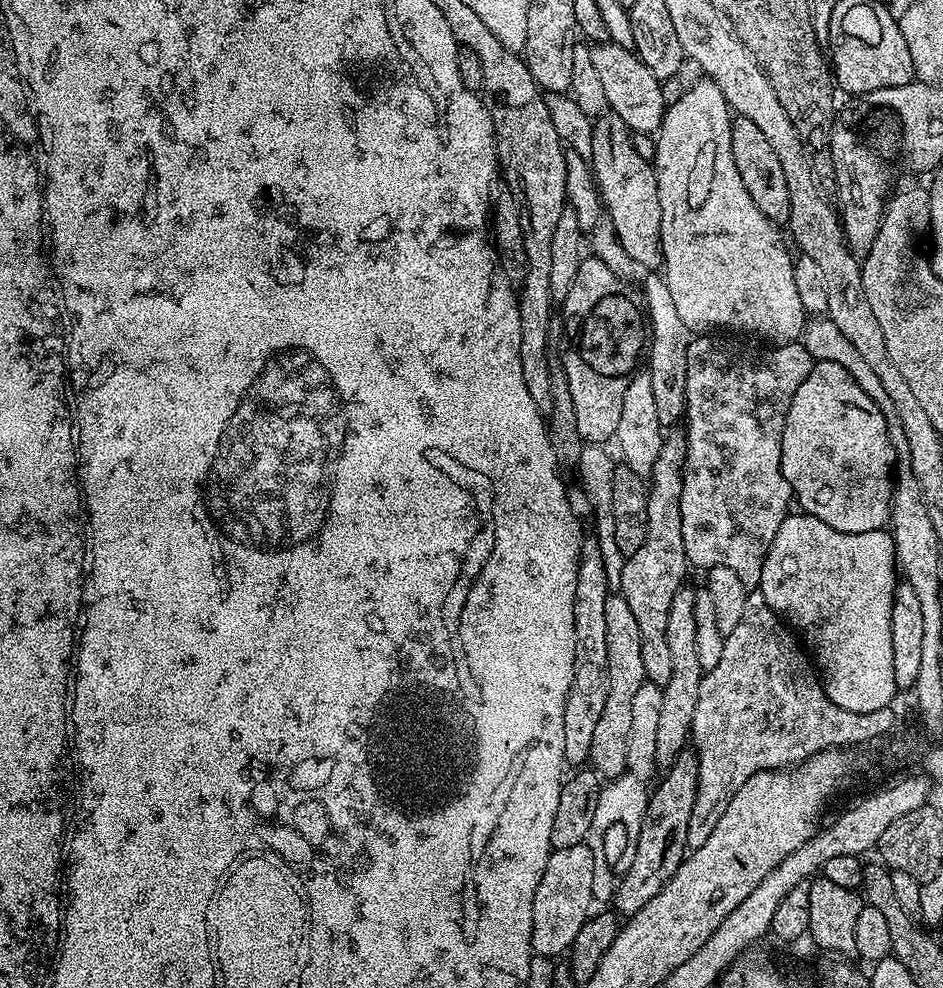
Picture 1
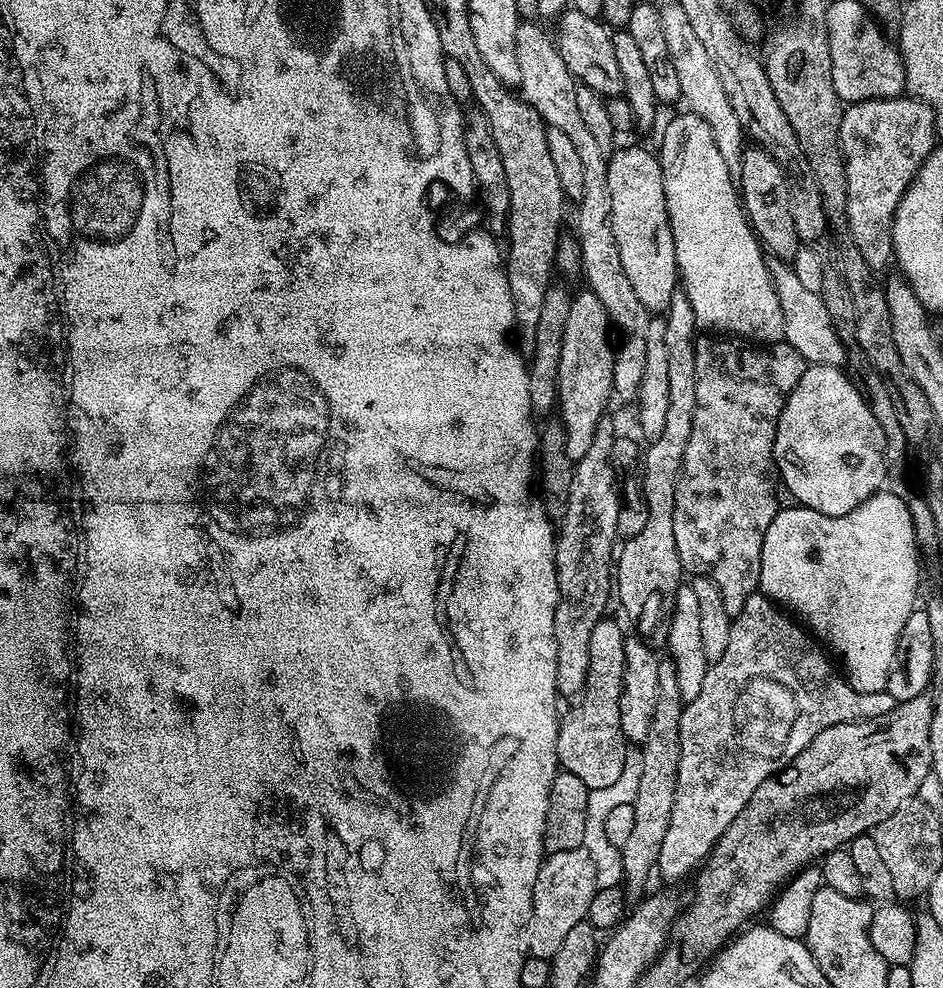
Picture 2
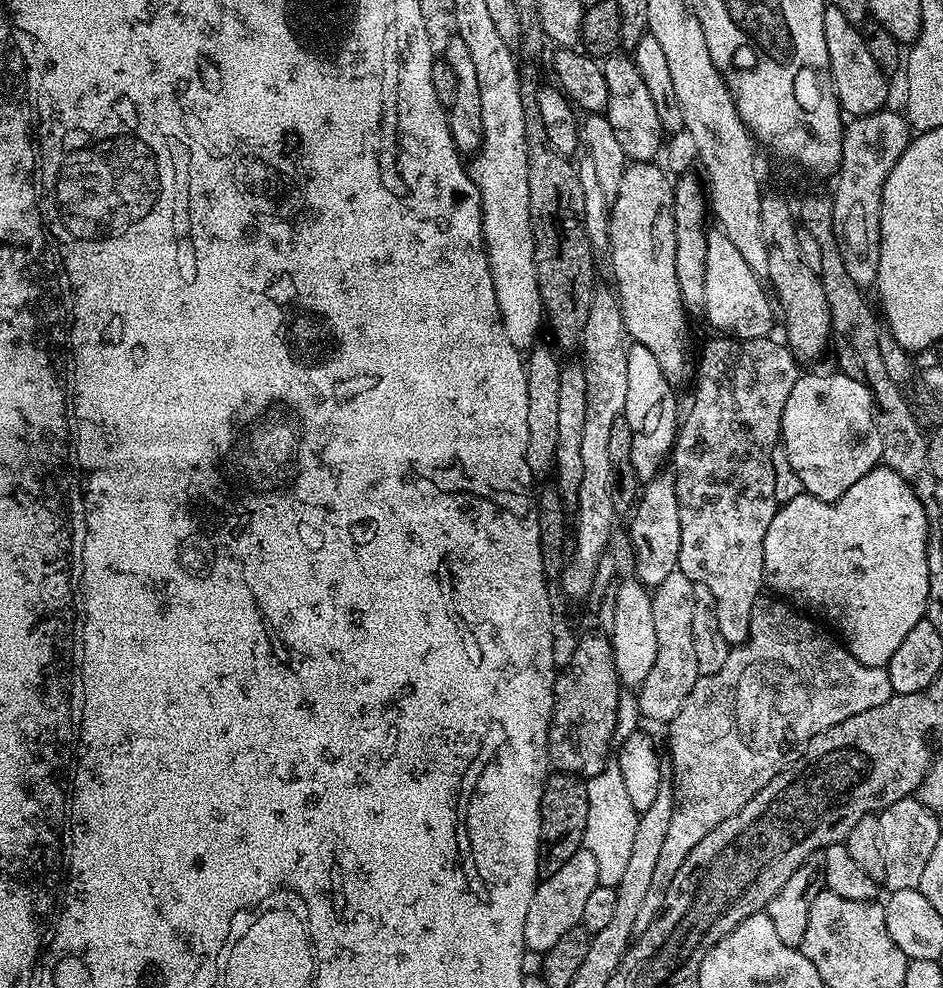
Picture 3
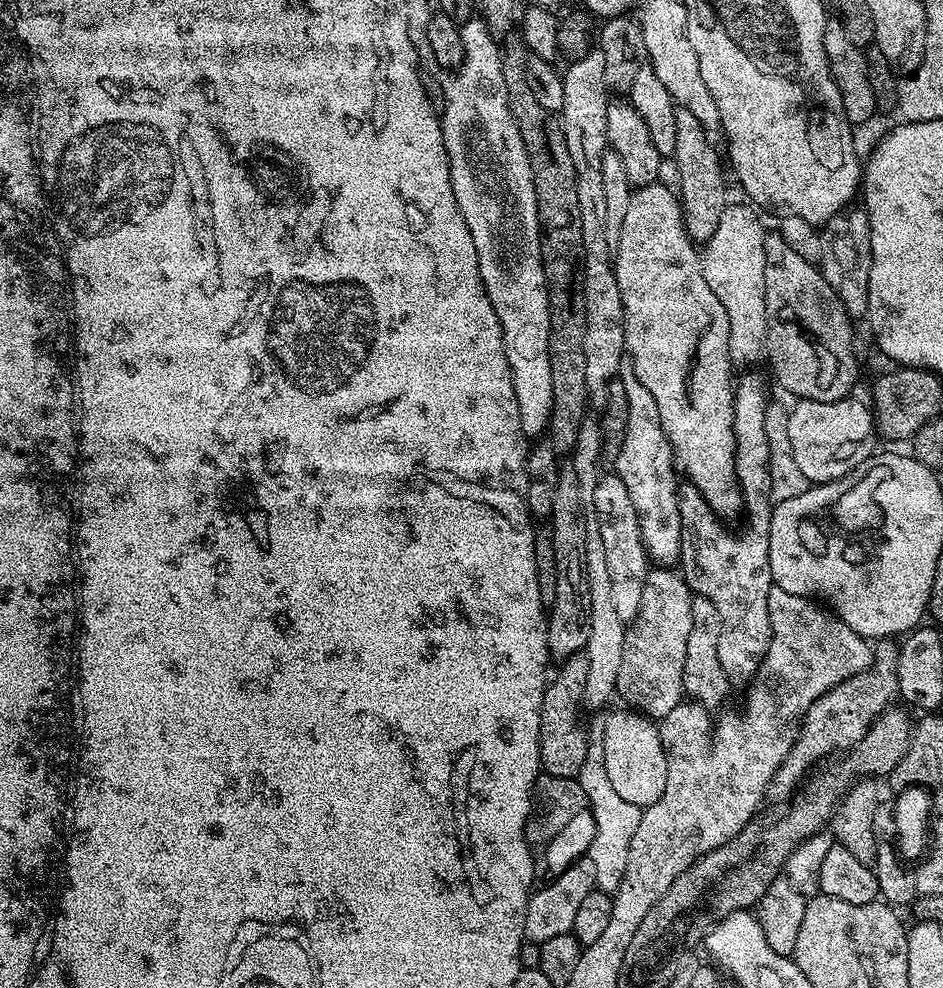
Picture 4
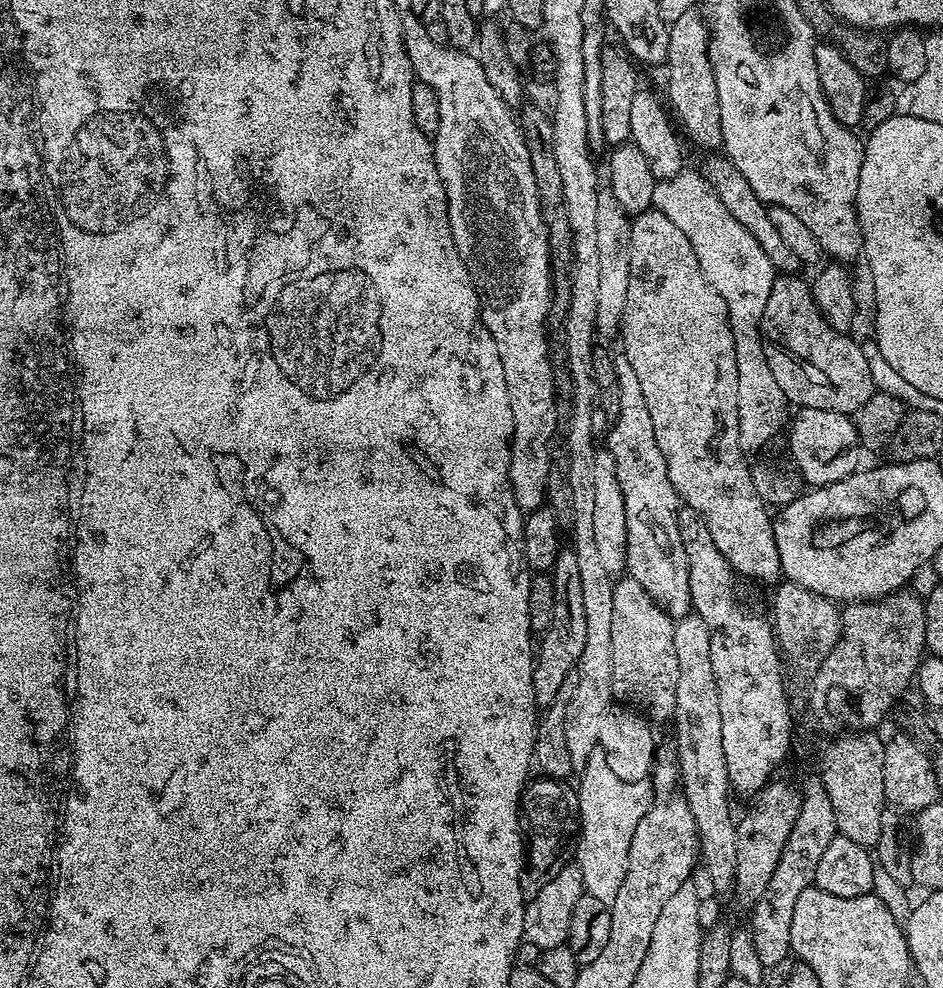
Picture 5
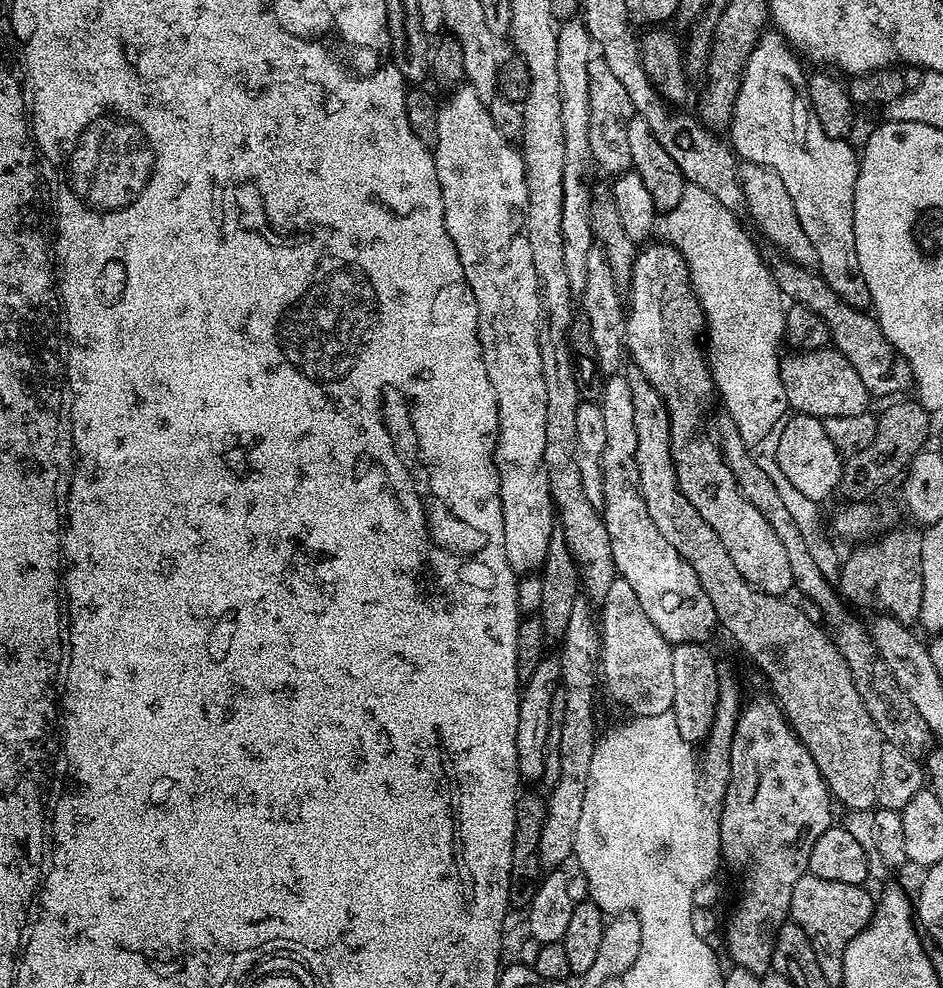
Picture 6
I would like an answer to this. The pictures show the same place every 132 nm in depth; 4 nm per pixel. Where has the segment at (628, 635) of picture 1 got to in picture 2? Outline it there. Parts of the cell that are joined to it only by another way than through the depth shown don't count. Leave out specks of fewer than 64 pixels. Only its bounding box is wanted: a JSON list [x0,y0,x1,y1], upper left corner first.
[556,618,630,792]

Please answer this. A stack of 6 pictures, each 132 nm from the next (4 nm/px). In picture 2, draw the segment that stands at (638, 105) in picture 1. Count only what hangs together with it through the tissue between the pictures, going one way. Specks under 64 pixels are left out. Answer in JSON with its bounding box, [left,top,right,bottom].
[554,6,624,98]

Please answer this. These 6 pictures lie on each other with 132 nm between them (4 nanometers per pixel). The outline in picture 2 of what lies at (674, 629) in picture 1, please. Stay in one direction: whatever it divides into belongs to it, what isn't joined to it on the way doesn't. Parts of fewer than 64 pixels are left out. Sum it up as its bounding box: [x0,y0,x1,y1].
[619,659,685,898]

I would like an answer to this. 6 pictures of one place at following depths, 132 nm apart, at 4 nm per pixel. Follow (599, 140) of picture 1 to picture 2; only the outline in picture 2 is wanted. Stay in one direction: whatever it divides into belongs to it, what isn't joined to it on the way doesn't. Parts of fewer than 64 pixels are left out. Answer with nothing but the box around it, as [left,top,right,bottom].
[608,148,678,314]

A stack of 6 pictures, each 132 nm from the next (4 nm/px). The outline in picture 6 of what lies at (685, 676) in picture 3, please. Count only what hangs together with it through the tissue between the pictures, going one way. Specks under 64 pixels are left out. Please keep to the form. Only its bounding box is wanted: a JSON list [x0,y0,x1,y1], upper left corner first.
[598,578,674,716]

